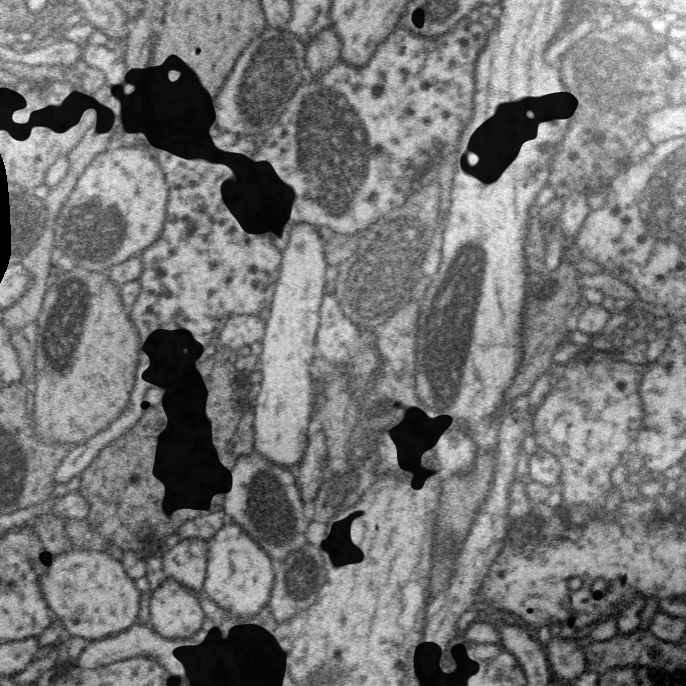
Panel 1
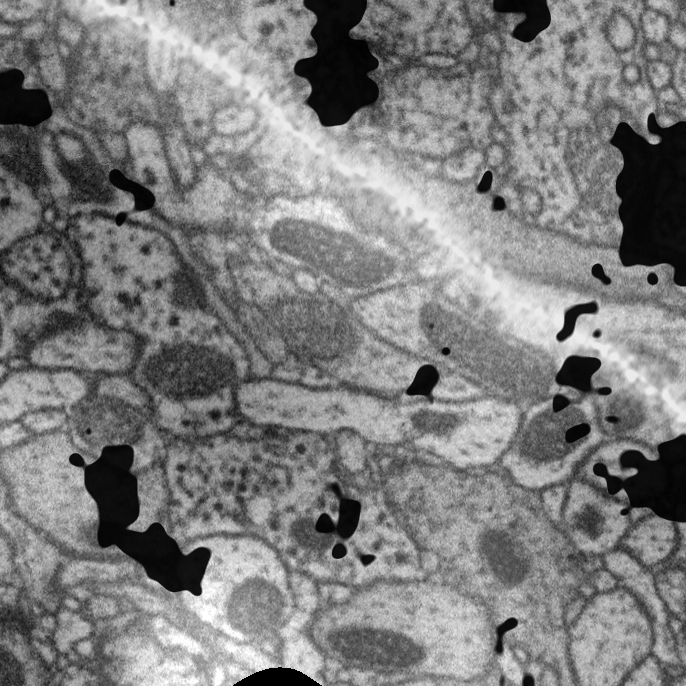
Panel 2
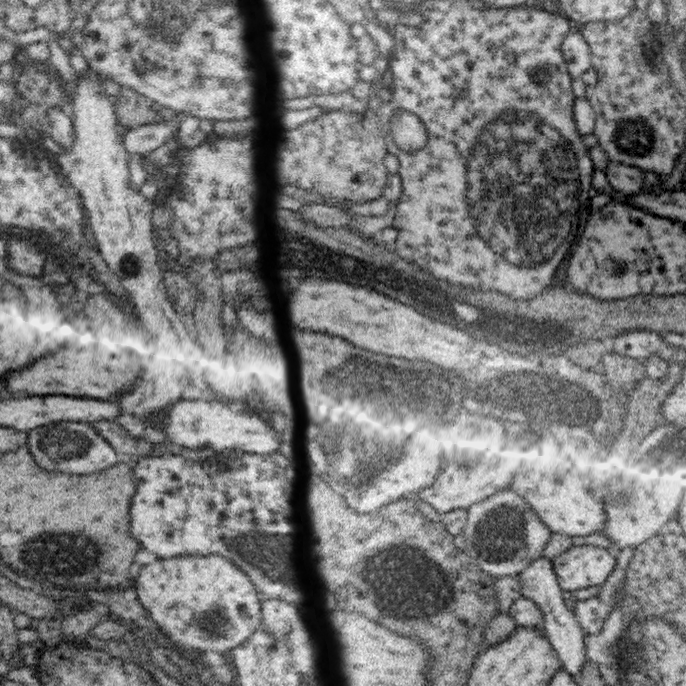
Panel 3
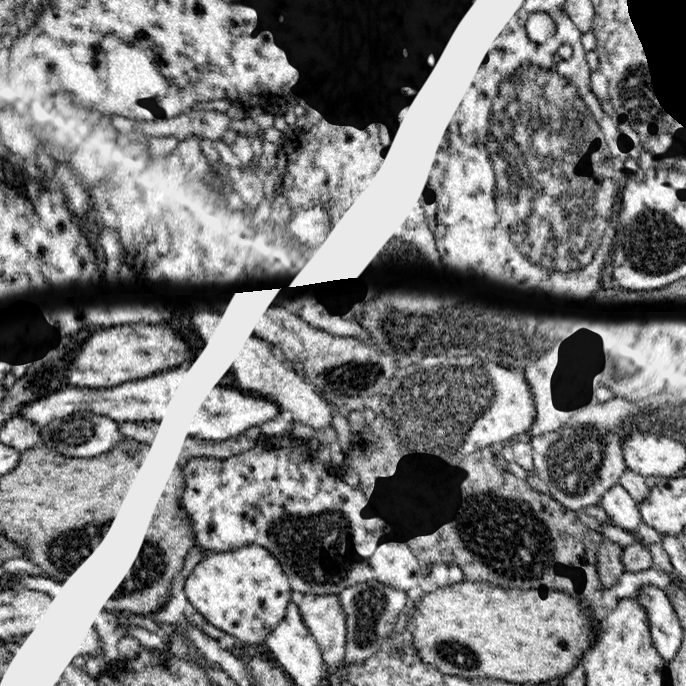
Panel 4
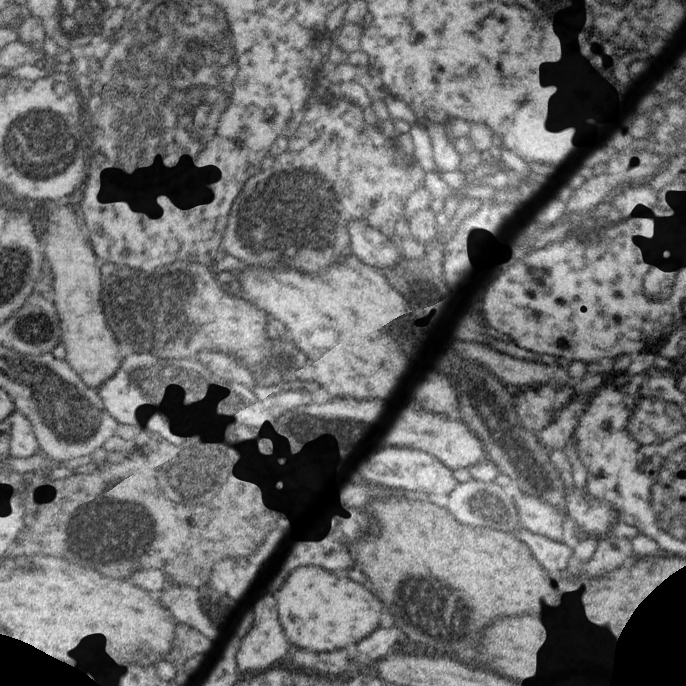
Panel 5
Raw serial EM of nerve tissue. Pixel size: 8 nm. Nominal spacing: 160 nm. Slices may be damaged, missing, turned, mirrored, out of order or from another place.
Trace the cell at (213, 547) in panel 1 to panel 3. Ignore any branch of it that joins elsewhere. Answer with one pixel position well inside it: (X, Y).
(564, 505)

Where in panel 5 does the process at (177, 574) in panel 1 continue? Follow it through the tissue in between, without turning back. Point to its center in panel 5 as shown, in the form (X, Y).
(69, 421)

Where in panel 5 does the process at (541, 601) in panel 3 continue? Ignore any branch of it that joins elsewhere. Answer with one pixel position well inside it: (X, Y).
(23, 445)

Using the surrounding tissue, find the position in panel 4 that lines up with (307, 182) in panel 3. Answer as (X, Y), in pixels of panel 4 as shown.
(322, 179)

